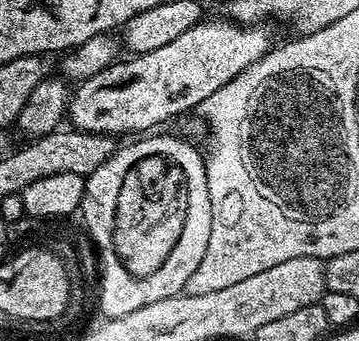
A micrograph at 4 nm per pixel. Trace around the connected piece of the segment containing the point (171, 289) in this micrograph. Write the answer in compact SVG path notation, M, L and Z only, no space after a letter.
M200 161L196 167L198 177L186 177L186 201L182 201L182 233L178 233L177 240L170 246L170 253L162 257L162 265L158 265L158 269L150 269L146 277L134 277L134 289L130 289L130 301L122 301L122 305L114 305L114 309L101 309L103 316L118 317L134 313L148 303L179 296L185 290L192 272L198 269L201 259L207 253L208 239L211 238L212 215L215 214L215 207L206 191L206 164Z

